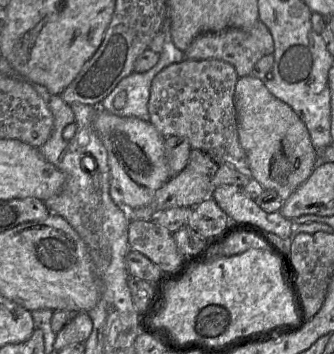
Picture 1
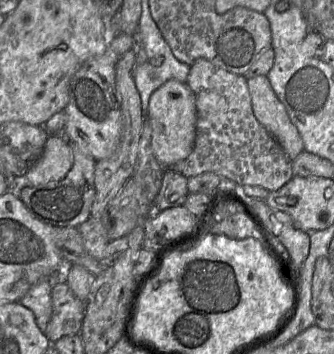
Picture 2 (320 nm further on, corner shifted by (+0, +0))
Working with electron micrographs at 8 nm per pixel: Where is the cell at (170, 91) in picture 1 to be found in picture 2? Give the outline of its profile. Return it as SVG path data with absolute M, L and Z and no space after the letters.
M197 59L191 66L185 82L195 95L197 109L196 138L192 153L183 161L171 166L170 169L186 178L203 173L215 173L227 178L239 186L250 185L262 187L269 192L276 191L292 179L291 160L279 143L256 119L251 96L244 75L229 72L214 65L207 59Z

